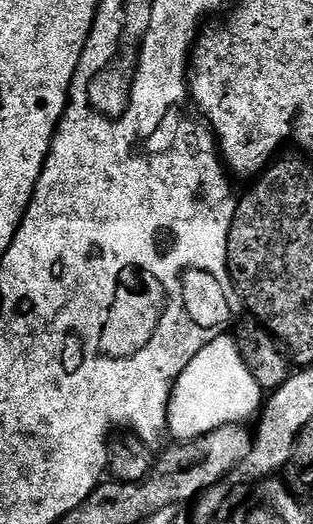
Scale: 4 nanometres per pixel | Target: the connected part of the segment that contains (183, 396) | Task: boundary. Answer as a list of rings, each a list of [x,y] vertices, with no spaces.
[[[232,336],[215,338],[210,344],[206,344],[206,348],[202,348],[202,352],[198,352],[198,356],[194,356],[194,360],[190,360],[190,364],[186,364],[186,368],[172,383],[172,395],[168,401],[167,433],[173,434],[173,439],[176,442],[189,442],[223,426],[247,423],[249,421],[247,418],[252,413],[253,417],[261,409],[261,406],[262,387],[248,367],[237,339]]]

